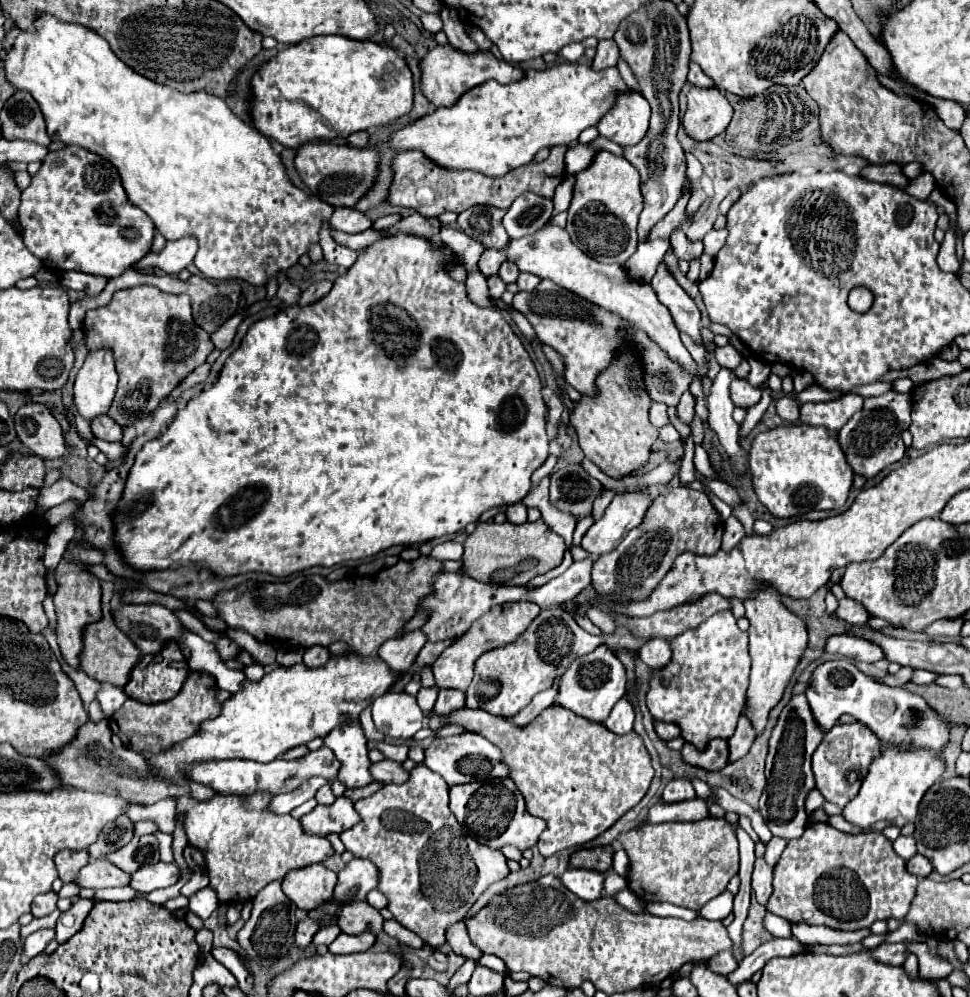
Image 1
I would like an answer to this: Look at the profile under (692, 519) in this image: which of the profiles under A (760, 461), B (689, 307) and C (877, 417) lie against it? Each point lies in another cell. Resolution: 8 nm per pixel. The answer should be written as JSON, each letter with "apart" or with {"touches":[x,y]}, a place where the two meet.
{"A":"apart","B":"apart","C":"apart"}

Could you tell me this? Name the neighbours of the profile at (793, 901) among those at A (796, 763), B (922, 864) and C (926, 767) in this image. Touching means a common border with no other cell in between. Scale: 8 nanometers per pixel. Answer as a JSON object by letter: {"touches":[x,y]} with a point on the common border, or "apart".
{"A":{"touches":[801,834]},"B":{"touches":[910,872]},"C":{"touches":[871,831]}}

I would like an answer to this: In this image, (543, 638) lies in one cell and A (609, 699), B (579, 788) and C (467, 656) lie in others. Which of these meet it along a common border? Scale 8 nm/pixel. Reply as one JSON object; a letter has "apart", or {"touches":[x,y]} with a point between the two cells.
{"A":{"touches":[580,656]},"B":{"touches":[488,711]},"C":{"touches":[497,647]}}

